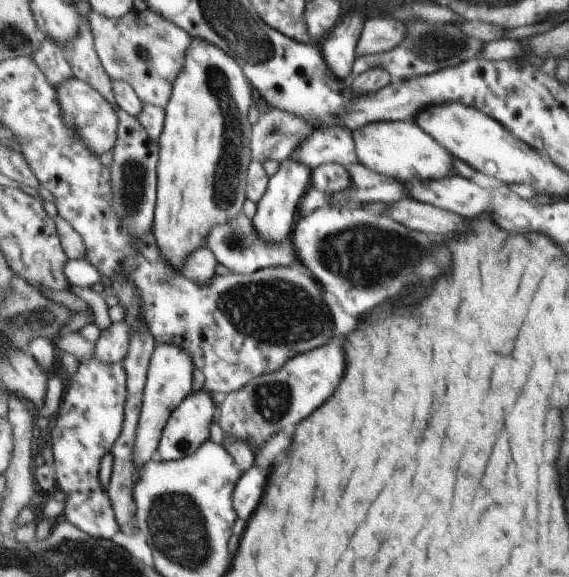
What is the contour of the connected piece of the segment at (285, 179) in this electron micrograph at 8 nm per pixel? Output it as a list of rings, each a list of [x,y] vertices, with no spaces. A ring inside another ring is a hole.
[[[288,159],[281,163],[279,171],[271,177],[268,192],[264,199],[259,202],[254,225],[258,229],[258,235],[270,243],[284,243],[291,239],[296,232],[295,227],[299,224],[300,207],[302,199],[313,187],[314,169],[306,163]]]

